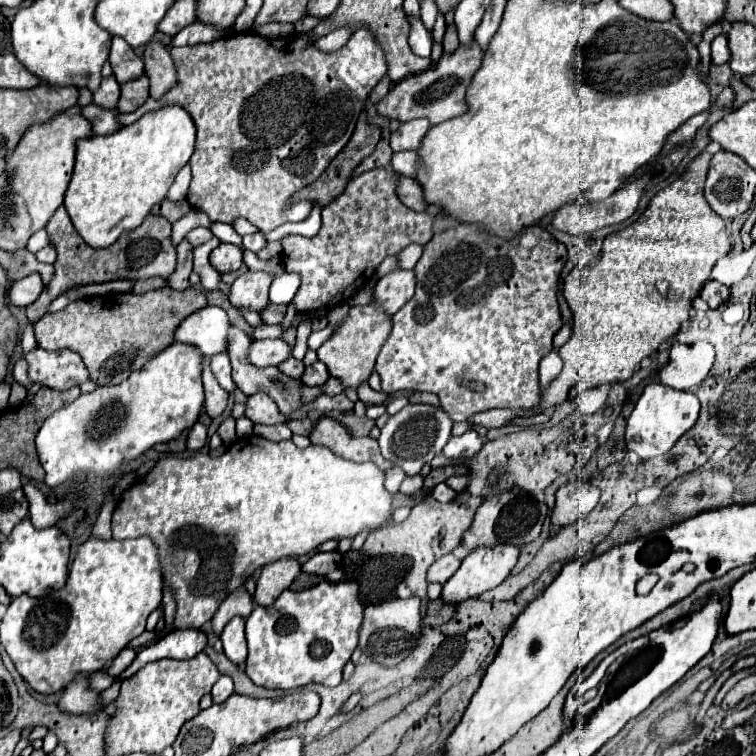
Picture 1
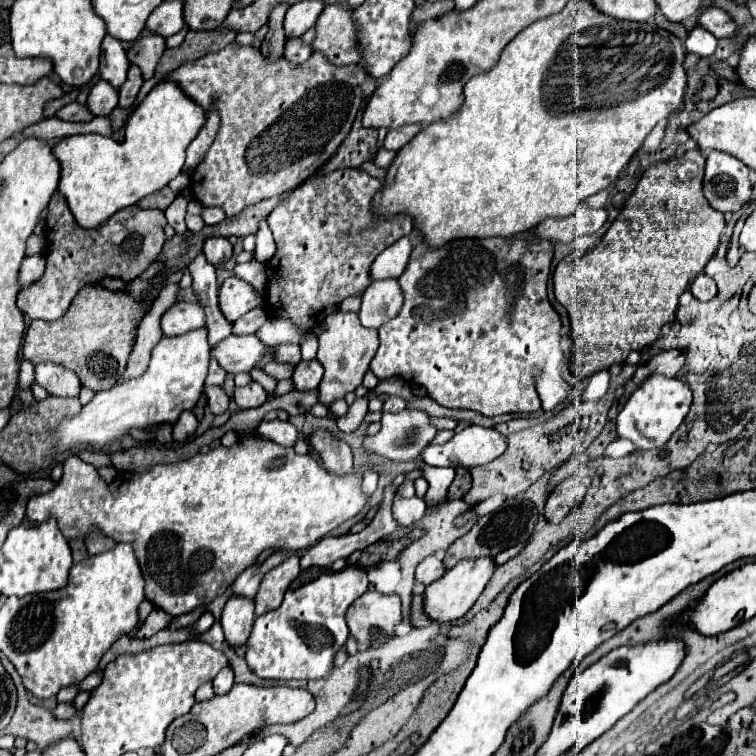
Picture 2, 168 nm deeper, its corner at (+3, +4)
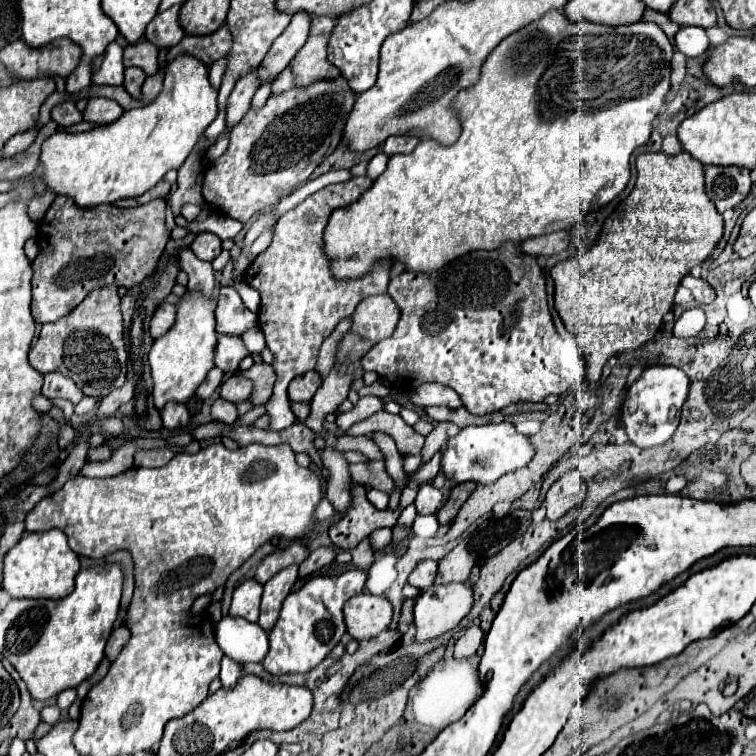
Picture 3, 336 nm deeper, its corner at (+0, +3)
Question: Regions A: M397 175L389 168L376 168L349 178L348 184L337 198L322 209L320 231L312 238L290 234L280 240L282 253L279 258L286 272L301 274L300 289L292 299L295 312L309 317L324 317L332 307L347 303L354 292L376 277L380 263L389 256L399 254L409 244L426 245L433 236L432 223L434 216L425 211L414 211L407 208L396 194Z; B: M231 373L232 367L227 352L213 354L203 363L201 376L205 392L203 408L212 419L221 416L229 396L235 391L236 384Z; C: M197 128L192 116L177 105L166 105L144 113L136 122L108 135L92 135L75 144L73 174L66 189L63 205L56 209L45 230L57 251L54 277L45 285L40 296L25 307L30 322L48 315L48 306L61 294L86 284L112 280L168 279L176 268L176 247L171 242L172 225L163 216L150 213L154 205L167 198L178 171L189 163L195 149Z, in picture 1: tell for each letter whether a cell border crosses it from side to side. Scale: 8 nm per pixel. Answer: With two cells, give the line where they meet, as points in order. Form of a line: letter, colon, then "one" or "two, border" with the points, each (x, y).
A: one
B: two, border (207, 361), (208, 368), (213, 373), (215, 379), (230, 394)
C: two, border (63, 204), (77, 233), (93, 247), (109, 245), (124, 231), (136, 227), (149, 212)

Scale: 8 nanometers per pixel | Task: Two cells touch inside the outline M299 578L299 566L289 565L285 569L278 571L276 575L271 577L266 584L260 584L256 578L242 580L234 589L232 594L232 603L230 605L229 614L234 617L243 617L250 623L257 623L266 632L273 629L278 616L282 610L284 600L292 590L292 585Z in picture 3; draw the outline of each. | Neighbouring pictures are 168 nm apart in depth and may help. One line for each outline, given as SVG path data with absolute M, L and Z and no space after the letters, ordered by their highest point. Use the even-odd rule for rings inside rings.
M289 565L278 571L266 584L263 584L263 595L258 618L258 625L266 632L273 629L282 610L284 600L292 590L292 585L299 578L299 566Z
M256 578L242 580L234 589L229 614L243 617L250 623L257 623L259 618L263 584Z

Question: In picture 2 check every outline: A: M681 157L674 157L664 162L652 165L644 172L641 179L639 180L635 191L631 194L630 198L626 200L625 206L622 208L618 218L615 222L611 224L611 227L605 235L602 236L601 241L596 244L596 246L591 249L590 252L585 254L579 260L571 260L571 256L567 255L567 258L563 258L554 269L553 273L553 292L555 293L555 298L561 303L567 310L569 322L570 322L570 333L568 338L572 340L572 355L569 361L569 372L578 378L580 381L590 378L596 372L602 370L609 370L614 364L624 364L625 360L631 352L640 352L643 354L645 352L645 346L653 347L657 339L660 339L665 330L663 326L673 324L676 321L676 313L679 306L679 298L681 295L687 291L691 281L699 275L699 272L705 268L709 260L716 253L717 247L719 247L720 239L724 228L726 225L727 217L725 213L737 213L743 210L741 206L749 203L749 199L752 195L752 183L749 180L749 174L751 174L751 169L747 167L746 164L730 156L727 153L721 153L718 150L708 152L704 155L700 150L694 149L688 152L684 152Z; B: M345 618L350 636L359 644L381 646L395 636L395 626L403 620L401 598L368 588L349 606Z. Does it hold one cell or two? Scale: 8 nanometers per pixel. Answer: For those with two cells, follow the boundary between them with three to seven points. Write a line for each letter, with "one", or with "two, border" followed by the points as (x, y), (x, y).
A: two, border (706, 155), (701, 189), (708, 203), (724, 213)
B: one

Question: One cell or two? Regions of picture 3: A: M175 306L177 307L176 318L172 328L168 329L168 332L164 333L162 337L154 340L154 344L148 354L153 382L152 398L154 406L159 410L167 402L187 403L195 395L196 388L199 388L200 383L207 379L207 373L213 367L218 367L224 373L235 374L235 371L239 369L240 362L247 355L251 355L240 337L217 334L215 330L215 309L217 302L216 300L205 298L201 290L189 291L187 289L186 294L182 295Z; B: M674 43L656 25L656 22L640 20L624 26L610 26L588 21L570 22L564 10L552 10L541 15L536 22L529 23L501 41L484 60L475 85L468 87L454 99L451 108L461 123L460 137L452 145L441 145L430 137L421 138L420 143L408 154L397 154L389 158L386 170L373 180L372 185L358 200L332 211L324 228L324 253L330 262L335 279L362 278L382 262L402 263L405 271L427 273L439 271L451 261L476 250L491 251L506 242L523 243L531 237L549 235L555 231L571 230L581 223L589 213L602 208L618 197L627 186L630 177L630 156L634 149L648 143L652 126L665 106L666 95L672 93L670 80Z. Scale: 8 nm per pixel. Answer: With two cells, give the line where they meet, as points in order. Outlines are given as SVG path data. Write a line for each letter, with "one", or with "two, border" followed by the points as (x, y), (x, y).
A: two, border (217, 334), (213, 357), (213, 364), (215, 366)
B: one

